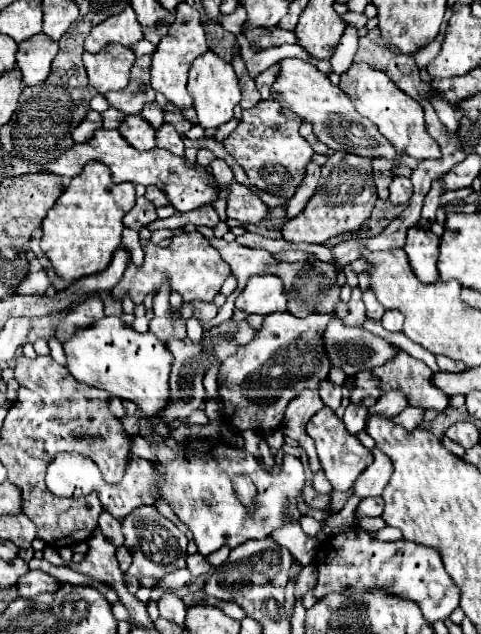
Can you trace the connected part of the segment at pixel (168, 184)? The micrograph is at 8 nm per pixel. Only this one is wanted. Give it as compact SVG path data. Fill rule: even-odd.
M97 129L95 137L91 141L75 143L73 147L61 151L59 157L53 159L53 161L47 161L43 169L47 173L57 173L57 175L65 175L65 177L77 177L81 173L81 169L89 161L99 161L99 163L107 165L111 169L111 177L113 177L115 183L129 181L129 183L141 183L141 185L159 187L167 195L169 203L181 213L199 209L203 205L211 205L217 199L215 189L209 185L209 181L211 181L211 171L209 169L203 169L203 167L191 169L191 167L185 165L185 157L177 157L171 151L165 151L165 149L151 149L147 153L139 153L121 137L119 131Z

